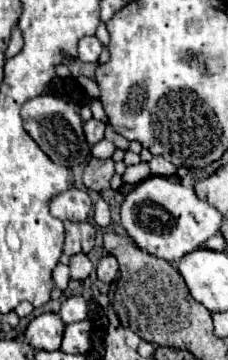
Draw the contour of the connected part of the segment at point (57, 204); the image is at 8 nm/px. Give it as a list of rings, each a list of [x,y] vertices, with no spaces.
[[[74,186],[74,188],[50,198],[48,206],[50,206],[50,214],[60,220],[82,222],[88,218],[90,210],[92,210],[92,200],[84,190]]]

